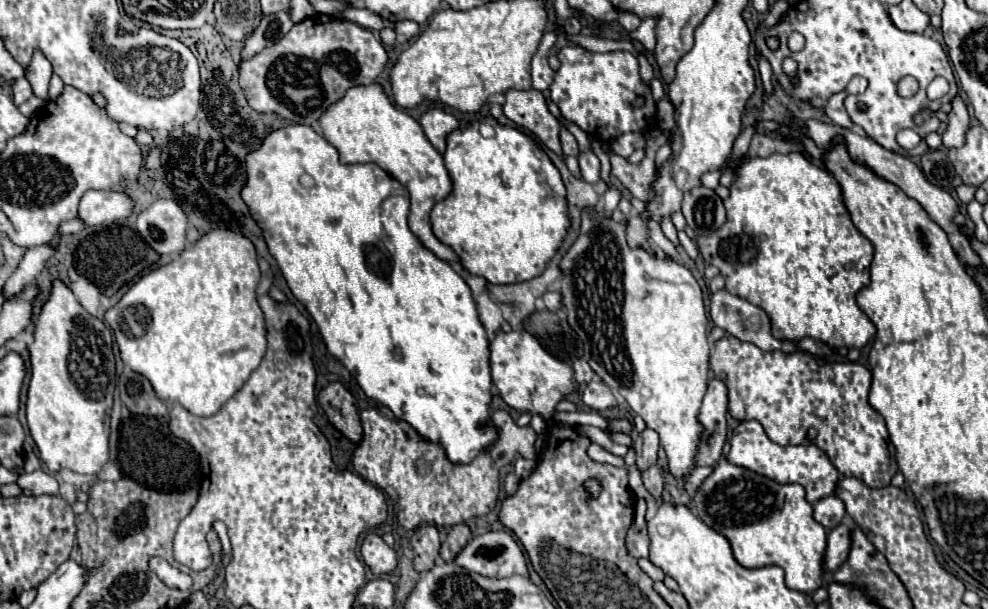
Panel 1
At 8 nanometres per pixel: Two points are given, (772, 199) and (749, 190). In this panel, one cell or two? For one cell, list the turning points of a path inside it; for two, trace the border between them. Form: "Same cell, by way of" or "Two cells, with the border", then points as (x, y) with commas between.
Same cell, by way of (769, 202)

